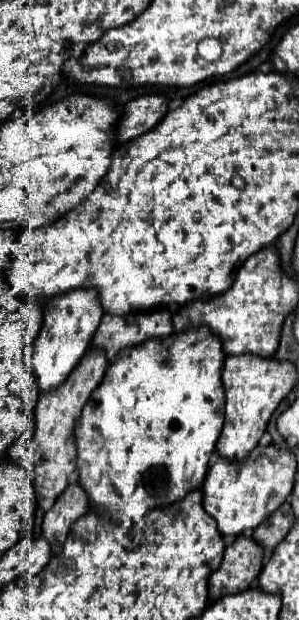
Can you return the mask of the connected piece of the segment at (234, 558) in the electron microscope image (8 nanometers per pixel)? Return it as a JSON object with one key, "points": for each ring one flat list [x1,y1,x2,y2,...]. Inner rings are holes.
{"points":[[249,534,239,536,225,548,221,566,209,578,209,600,219,600,225,594,237,594,251,586,263,566,265,550,251,540]]}

